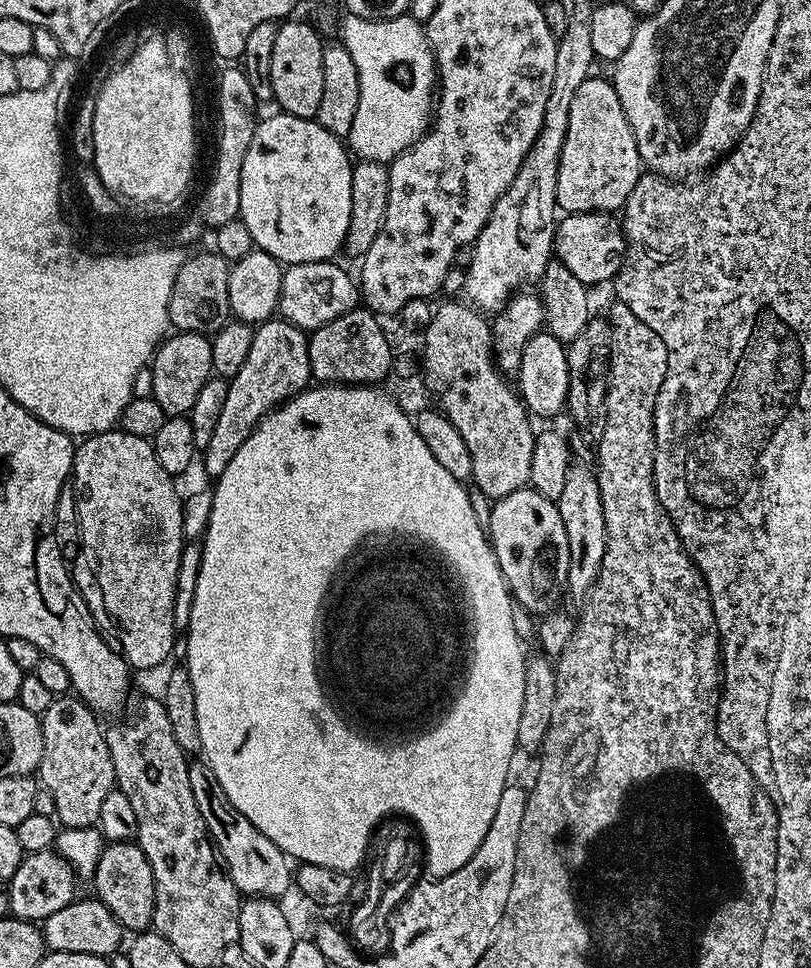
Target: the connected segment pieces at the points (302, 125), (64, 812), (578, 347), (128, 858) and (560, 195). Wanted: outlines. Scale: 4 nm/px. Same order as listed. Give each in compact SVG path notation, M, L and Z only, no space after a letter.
M287 114L280 116L268 116L257 123L254 130L254 142L250 142L250 150L246 150L246 162L242 162L242 202L240 203L239 219L244 221L246 230L250 230L250 238L253 245L259 251L270 254L274 259L280 261L281 265L305 264L306 262L318 262L319 260L332 260L335 252L343 249L346 230L350 226L350 178L352 177L353 161L348 160L350 152L342 143L341 137L330 134L316 119L307 120Z
M60 694L55 697L50 706L40 717L42 730L42 762L38 769L39 783L54 798L55 819L66 828L91 828L99 825L102 814L102 801L106 794L114 790L116 775L114 762L110 758L110 750L106 746L105 729L100 728L97 713L89 708L75 694Z
M591 317L584 330L565 349L567 354L568 390L566 416L574 426L569 447L575 455L591 453L602 438L606 424L606 394L612 356L612 328L607 319Z
M130 840L105 843L90 884L96 887L95 899L104 903L106 910L118 918L121 928L139 934L153 927L152 915L156 909L154 870L150 870L150 862L146 862L146 854L140 849L139 843Z
M596 79L582 82L574 94L574 102L570 102L570 122L566 126L566 142L562 142L556 187L556 207L564 214L612 214L623 209L630 190L634 190L642 174L636 139L622 110L622 102L618 102L616 87L611 79Z

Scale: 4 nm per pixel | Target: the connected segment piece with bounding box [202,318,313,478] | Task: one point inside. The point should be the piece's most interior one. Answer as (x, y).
(277, 368)

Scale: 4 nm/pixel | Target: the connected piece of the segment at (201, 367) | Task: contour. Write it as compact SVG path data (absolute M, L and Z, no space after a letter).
M176 332L169 335L156 349L151 361L152 395L151 399L164 411L165 417L187 416L188 411L198 399L202 386L213 375L212 342L207 336L193 332Z

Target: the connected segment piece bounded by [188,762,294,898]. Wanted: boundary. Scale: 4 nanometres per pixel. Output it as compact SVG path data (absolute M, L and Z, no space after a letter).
M207 762L199 763L189 763L190 790L194 790L198 814L202 814L202 822L206 822L208 834L216 845L228 877L245 897L280 897L294 884L294 868L289 857L277 844L270 842L270 838L266 838L266 834L262 834L262 830L258 830L258 826L254 826L254 822L242 814L242 810L234 810L234 802L226 798L222 782L214 778L214 770L210 770Z

